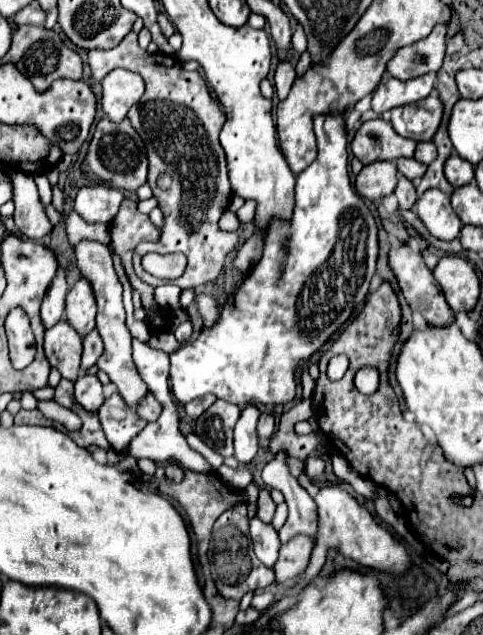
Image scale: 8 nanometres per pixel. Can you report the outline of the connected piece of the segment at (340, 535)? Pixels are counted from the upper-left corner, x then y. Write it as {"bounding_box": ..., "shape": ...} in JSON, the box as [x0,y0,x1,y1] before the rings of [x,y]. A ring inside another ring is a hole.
{"bounding_box":[297,485,409,585],"shape":[[[339,485],[321,487],[313,499],[315,499],[317,517],[319,517],[317,519],[317,539],[315,539],[311,563],[309,563],[305,575],[301,575],[297,581],[299,585],[305,585],[307,581],[313,581],[317,577],[317,573],[321,571],[321,567],[325,563],[327,549],[331,549],[331,547],[343,547],[345,557],[351,557],[365,567],[383,569],[383,571],[391,569],[395,573],[403,573],[407,569],[409,555],[407,555],[405,547],[401,543],[397,543],[387,529],[377,525],[373,521],[371,513],[363,505],[359,505],[357,499],[351,493],[347,493],[343,487],[339,487]]]}

